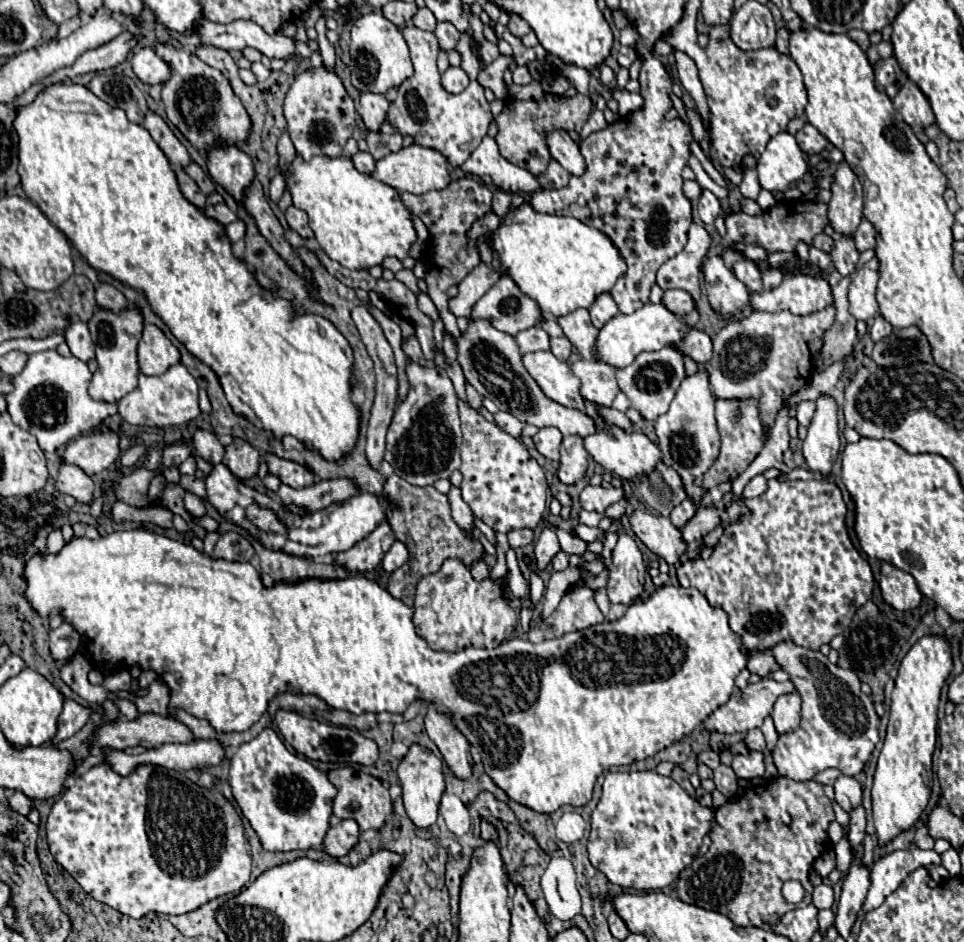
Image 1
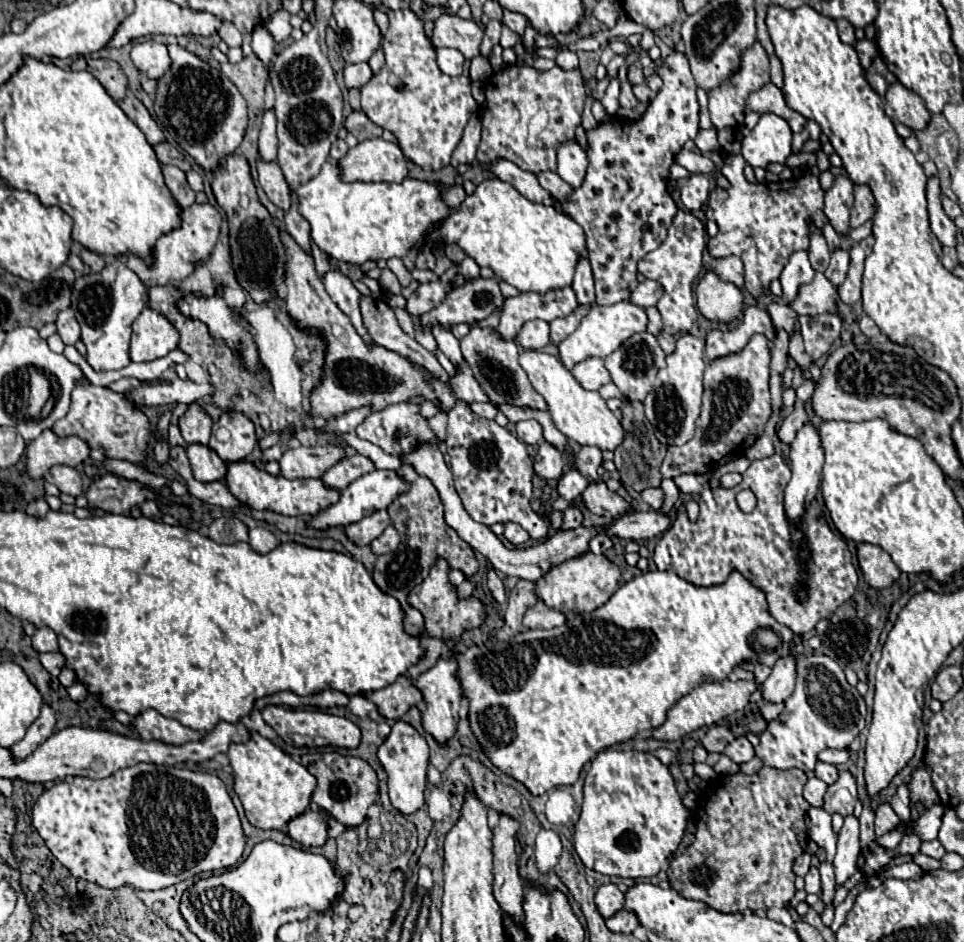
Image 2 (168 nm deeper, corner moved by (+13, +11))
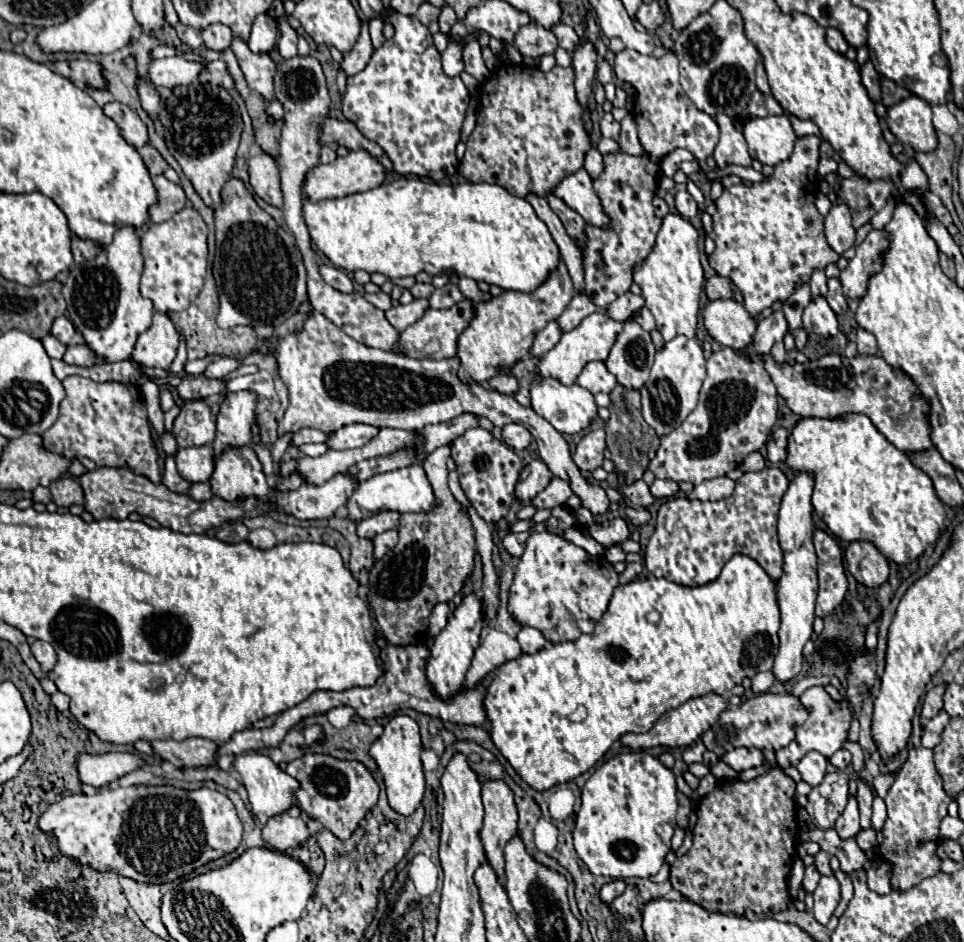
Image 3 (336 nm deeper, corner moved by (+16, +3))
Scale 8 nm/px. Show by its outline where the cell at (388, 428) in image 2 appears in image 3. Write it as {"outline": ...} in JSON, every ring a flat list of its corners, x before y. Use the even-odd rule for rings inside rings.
{"outline":[[348,424,336,432,330,432,326,444,332,450,358,448,358,446,364,446,372,436,376,436,376,432,378,432,378,428,368,426,368,424]]}

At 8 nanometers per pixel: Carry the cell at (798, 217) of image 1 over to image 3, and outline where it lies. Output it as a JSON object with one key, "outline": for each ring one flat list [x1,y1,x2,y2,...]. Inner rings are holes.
{"outline":[[802,136,794,144,794,152,788,160,780,162,774,168,774,174,766,178,764,182,756,184,738,184,724,188,722,196,716,200,716,214,714,218,714,230,712,240,716,242,716,250,710,256,710,266,724,278,732,280,732,284,740,290,744,298,746,310,756,318,764,308,770,308,774,302,786,302,796,290,796,286,802,286,810,280,812,270,820,268,824,270,828,264,838,262,838,254,828,246,824,236,824,216,814,206,816,192,818,192,818,136]]}

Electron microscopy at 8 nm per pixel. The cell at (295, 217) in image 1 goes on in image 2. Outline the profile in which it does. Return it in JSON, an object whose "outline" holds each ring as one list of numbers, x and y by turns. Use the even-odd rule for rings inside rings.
{"outline":[[259,160,257,170,259,170,259,184,265,190,265,194,269,196,269,200,277,208,287,212,291,208,291,192,289,192,287,180,283,178,283,172,279,170,277,162]]}

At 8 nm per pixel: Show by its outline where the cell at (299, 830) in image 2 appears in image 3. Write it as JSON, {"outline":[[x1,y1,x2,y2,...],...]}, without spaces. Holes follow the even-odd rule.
{"outline":[[288,812,276,814,276,818,270,818,262,828,262,838,270,848,276,848,280,852,288,848,298,848,310,838,310,832,302,818,292,818]]}

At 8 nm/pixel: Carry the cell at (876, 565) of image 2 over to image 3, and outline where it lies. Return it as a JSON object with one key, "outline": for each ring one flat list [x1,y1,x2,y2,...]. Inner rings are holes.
{"outline":[[850,542,844,552,848,572,864,586,876,588,886,582,890,566,884,554,872,542]]}

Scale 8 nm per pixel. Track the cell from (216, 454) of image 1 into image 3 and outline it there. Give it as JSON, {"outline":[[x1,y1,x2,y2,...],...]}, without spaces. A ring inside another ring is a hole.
{"outline":[[190,400,180,408,178,418,174,420,172,434,178,442,178,448,204,446,214,440,216,424,212,422,212,412,202,400]]}

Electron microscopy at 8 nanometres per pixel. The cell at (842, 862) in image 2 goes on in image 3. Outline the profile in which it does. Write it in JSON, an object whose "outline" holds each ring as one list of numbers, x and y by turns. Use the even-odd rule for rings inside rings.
{"outline":[[848,796,848,806,844,808,844,814,836,820,836,832,840,838,854,838,860,832,860,812,858,812,858,802,854,796]]}

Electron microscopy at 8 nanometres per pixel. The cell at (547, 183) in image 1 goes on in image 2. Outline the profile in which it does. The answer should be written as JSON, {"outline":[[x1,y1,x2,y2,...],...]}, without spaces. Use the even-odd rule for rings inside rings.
{"outline":[[551,170,539,172,539,174,537,174,537,180,539,180,539,184,541,184,551,196,555,196,555,198,559,198,559,200,563,200,563,198,567,198,567,196,571,194,571,186,569,186,567,182,563,182,563,178,559,178,557,172,551,172]]}

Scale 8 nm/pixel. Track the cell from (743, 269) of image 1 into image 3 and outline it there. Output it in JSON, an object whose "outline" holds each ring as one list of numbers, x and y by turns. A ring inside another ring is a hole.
{"outline":[[712,276,706,282,706,296,708,300,720,300,720,298,732,298,734,290,732,290,732,282,728,278,722,276]]}

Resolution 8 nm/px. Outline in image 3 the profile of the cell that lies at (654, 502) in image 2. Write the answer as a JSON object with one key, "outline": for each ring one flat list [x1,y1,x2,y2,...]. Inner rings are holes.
{"outline":[[622,472,618,474,618,480,620,480,620,486,622,486,624,496,630,500,632,506,636,506,636,508,648,508,654,502,654,496,650,494,648,484,644,480,636,480,636,482,628,484]]}

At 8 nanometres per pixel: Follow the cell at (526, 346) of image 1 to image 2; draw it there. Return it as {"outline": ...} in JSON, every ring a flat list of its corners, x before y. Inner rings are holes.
{"outline":[[529,320,523,324,519,334,515,336,515,342,523,348,539,350,545,344,549,344,549,324,543,320]]}

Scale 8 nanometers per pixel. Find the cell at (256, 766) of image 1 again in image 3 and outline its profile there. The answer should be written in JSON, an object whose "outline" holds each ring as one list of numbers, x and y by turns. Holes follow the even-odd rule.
{"outline":[[248,752,248,754,240,754,234,760,234,768,240,772,242,776,242,784,248,792,250,804,252,804,252,812,256,814,256,818,260,820,260,824,264,826,268,818,286,812,290,806,296,804,294,800,294,790,298,788,298,782,288,776,286,772,282,772,268,756,258,754,258,752]]}

